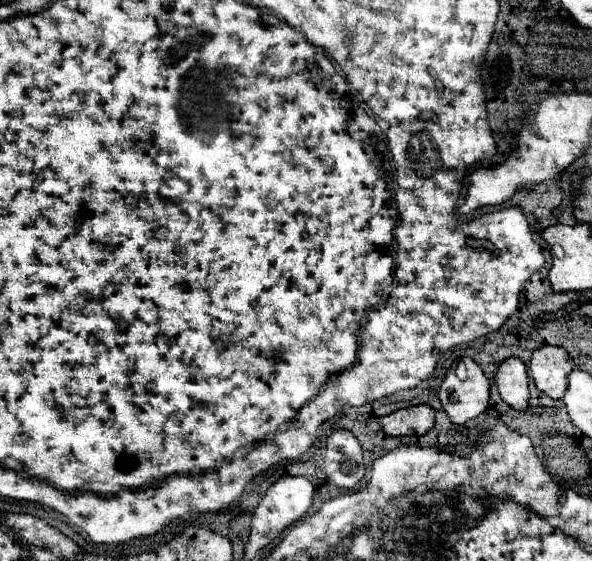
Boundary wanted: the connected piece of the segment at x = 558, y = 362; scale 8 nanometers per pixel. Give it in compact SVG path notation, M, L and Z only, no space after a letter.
M544 345L532 353L530 375L538 391L552 399L562 399L566 391L566 375L574 369L570 355L562 347Z

